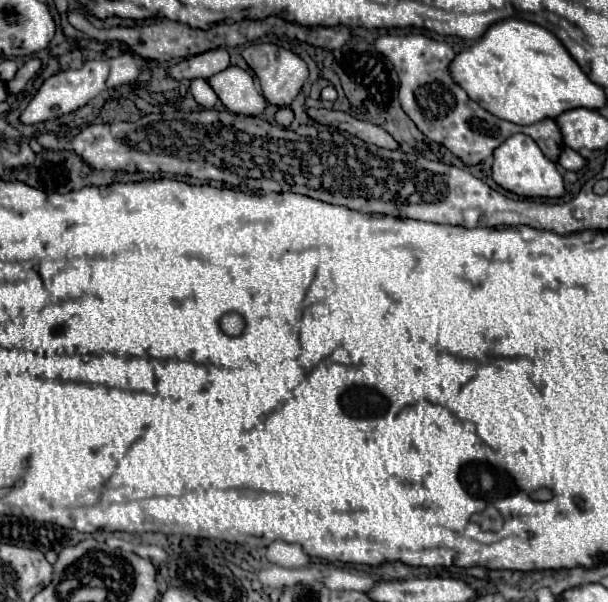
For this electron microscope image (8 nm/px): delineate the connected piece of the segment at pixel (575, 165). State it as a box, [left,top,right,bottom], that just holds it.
[559,146,585,170]

